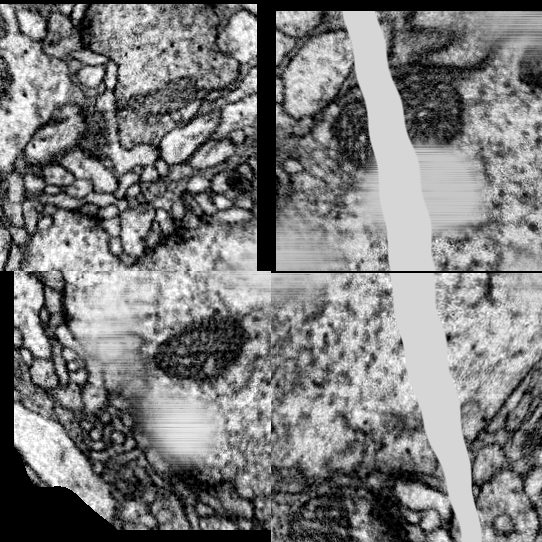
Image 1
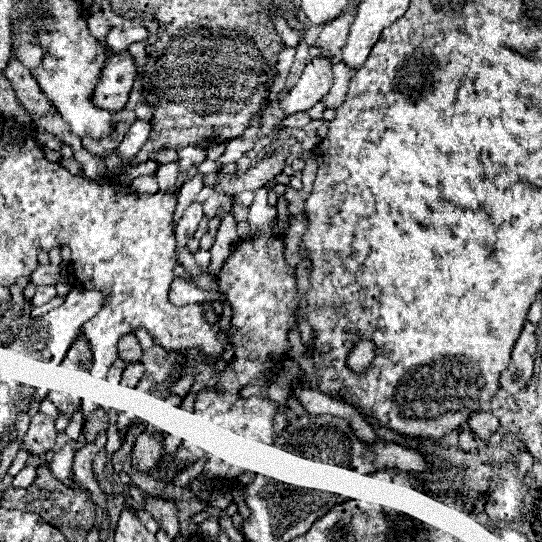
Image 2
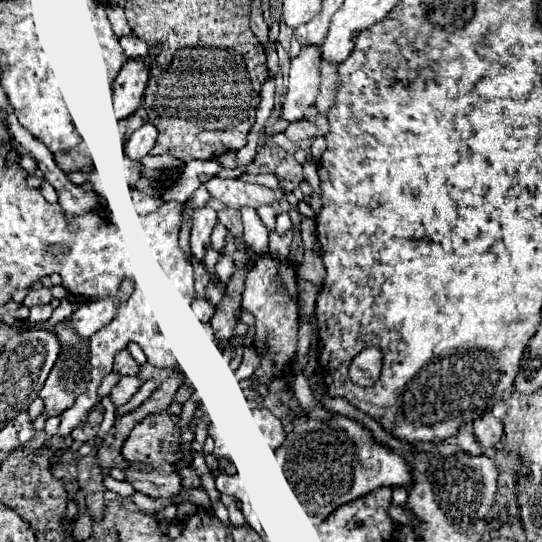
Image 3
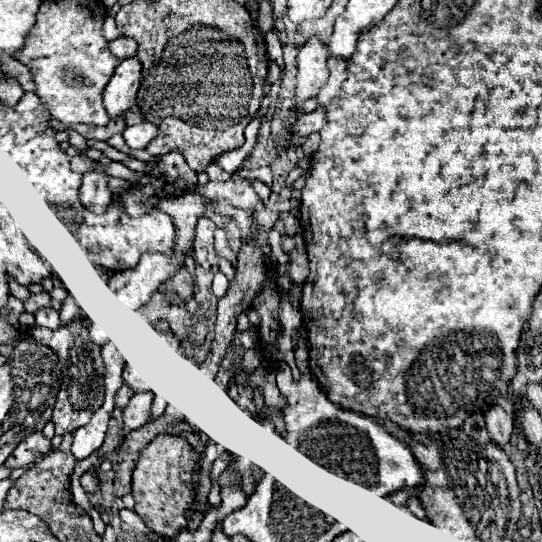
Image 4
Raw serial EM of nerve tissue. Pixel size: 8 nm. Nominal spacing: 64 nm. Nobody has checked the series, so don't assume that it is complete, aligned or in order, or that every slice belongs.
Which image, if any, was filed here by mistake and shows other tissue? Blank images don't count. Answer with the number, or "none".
none

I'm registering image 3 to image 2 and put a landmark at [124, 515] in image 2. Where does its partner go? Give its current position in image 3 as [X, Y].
[103, 497]

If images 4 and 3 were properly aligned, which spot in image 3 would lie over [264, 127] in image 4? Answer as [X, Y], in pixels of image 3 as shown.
[269, 131]

